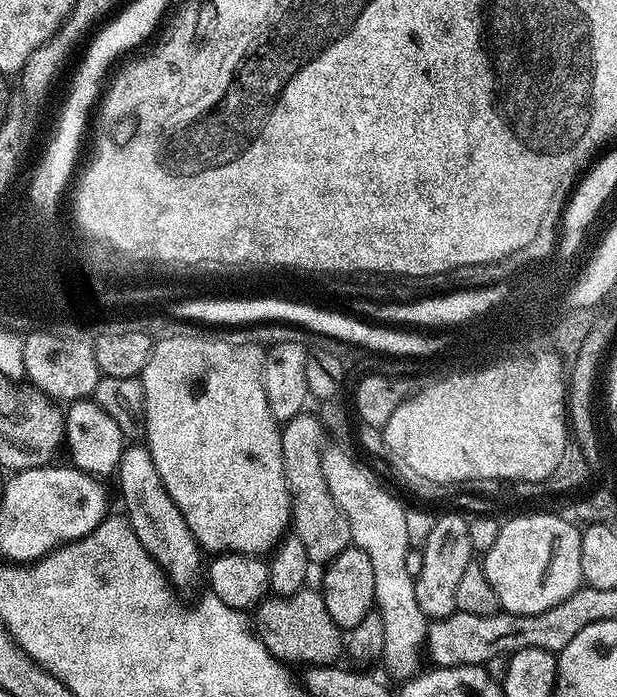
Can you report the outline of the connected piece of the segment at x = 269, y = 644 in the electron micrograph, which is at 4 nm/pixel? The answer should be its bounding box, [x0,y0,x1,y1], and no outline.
[254,590,344,666]

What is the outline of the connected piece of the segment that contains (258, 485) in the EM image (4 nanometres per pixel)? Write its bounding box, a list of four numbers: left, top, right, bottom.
[142,331,292,557]

